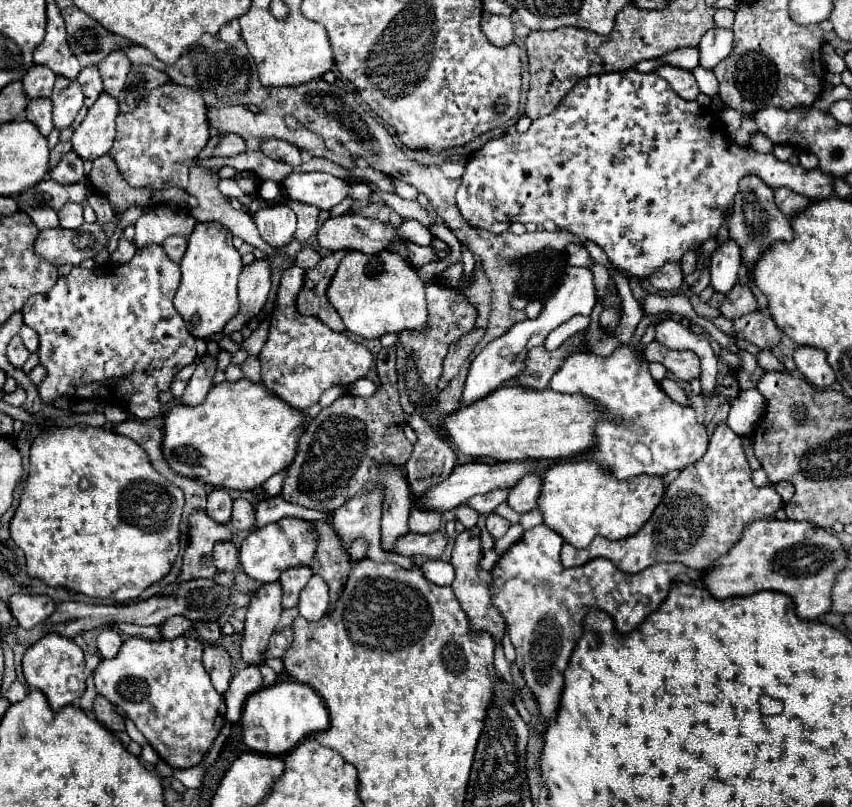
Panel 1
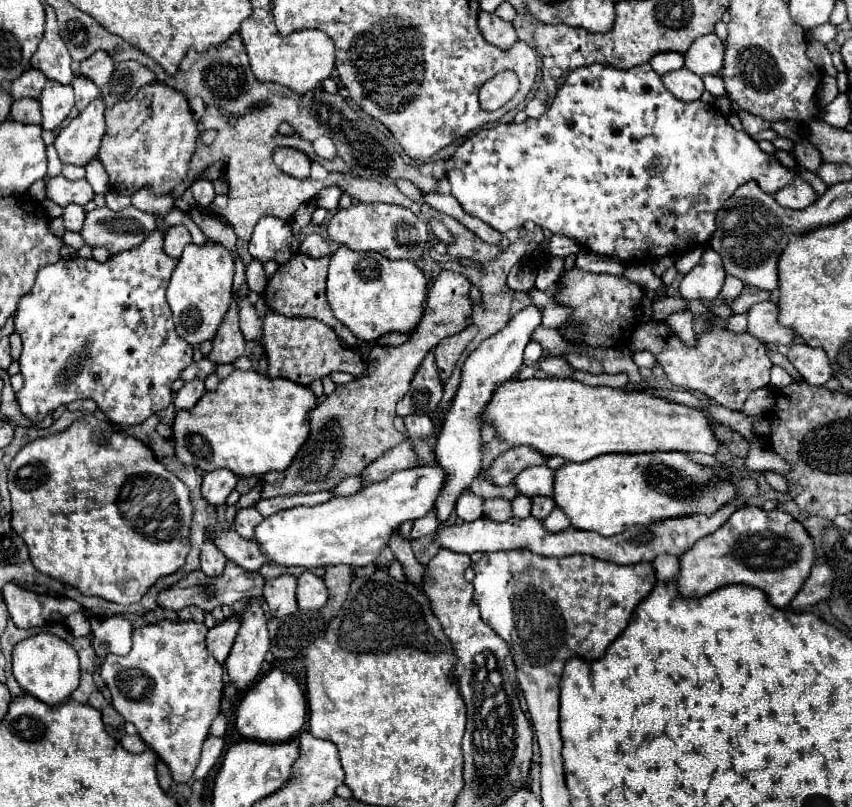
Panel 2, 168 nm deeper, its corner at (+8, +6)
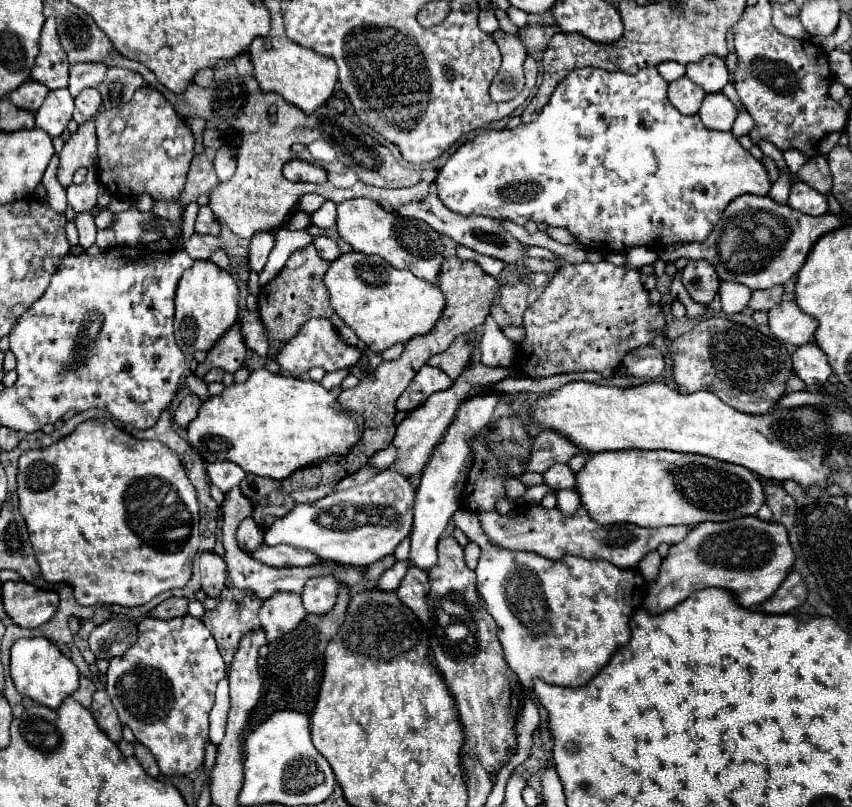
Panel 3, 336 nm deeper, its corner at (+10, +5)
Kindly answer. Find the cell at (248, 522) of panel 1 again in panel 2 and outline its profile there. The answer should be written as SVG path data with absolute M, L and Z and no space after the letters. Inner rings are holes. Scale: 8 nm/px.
M255 507L249 509L241 509L235 517L235 531L243 537L243 539L253 539L255 527L263 521L261 513Z

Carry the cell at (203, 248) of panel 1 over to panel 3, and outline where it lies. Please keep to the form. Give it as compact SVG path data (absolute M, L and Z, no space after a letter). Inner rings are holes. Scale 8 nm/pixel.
M197 260L191 268L187 268L177 284L175 292L175 340L177 346L185 354L193 354L195 350L207 352L215 340L219 340L235 322L237 322L237 308L239 308L239 290L235 278L221 266L213 264L211 260Z

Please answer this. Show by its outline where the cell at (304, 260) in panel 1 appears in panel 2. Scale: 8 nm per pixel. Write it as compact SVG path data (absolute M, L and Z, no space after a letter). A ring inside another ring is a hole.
M309 235L309 237L305 237L305 239L301 241L299 253L305 253L305 255L309 255L309 257L313 257L313 259L331 255L331 253L329 253L329 245L327 245L327 241L325 241L321 235Z

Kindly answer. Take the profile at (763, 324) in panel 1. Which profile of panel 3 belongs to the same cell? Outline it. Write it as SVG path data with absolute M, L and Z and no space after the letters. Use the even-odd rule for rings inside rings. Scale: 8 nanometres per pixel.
M781 302L777 304L777 308L771 308L767 314L769 314L767 326L779 340L795 346L801 346L813 340L817 320L801 312L795 302Z

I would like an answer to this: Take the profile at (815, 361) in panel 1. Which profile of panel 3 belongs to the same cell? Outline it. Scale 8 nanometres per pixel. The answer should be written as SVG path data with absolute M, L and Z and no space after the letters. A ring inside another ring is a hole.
M813 344L799 346L793 356L793 372L805 382L805 384L825 384L831 376L831 366L827 362L827 356Z

